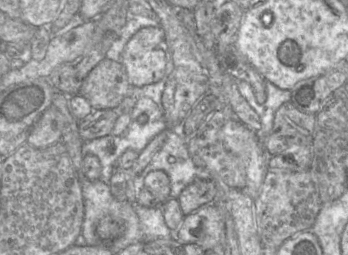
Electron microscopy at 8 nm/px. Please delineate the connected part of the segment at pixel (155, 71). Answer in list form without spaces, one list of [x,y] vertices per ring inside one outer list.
[[[159,24],[138,29],[125,45],[123,63],[133,88],[161,82],[168,74],[165,33]]]

